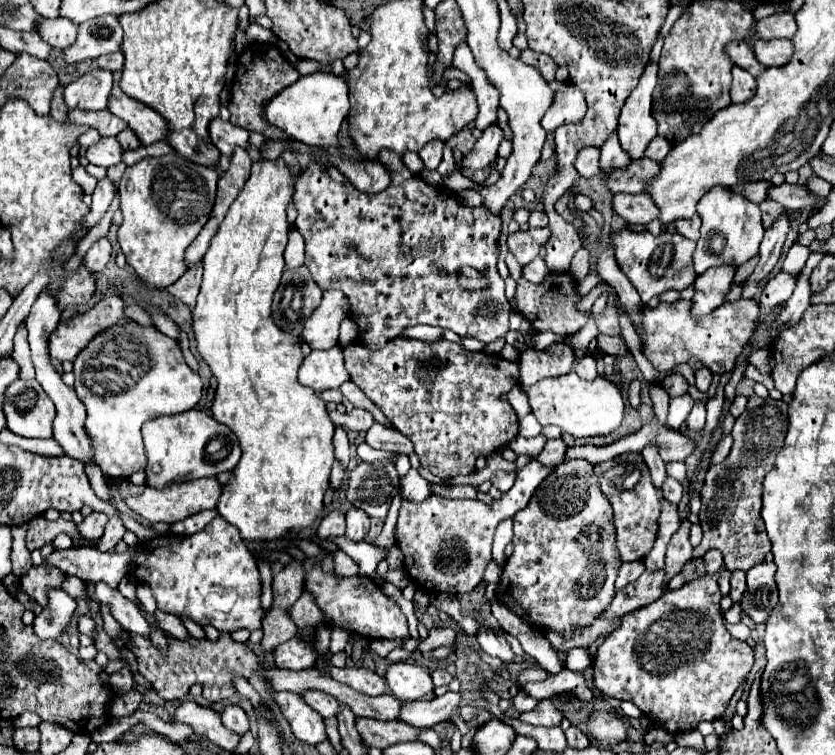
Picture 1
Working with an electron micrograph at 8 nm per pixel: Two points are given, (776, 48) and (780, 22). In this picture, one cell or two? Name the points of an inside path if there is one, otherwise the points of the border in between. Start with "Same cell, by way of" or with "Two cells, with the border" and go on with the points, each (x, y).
Two cells, with the border (753, 39), (759, 38), (764, 40), (771, 40), (778, 38), (787, 38), (791, 40)

